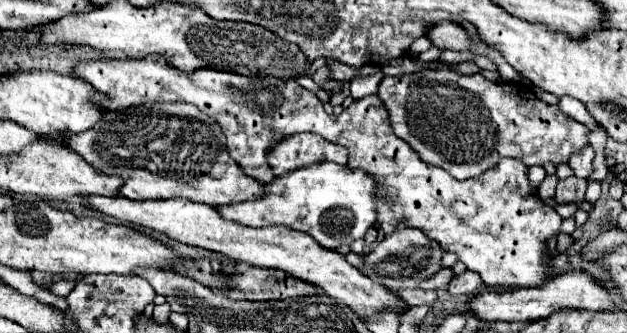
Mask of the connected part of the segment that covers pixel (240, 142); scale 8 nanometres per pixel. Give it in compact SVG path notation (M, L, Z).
M162 57L84 61L74 65L72 71L78 79L106 95L106 101L102 101L104 109L166 101L196 105L218 121L228 139L230 157L248 177L260 183L274 177L266 161L268 149L274 143L302 131L322 135L326 141L348 149L350 169L360 169L378 183L376 195L382 199L378 205L378 225L386 235L400 221L424 231L444 251L456 253L488 287L538 287L552 277L552 259L544 257L544 249L546 239L558 235L562 217L538 197L538 189L528 179L528 167L522 161L506 159L482 173L482 177L456 181L446 171L426 165L408 143L394 135L388 111L378 95L356 99L340 115L328 115L320 99L294 79L244 77L210 67L186 73L170 67Z

